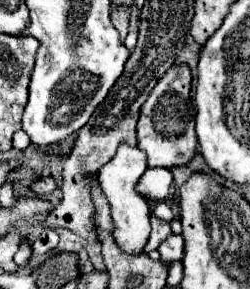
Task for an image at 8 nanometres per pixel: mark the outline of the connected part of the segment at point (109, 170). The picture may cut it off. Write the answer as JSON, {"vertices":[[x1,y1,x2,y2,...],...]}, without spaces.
{"vertices":[[124,143,118,147,116,155,98,171,102,191,108,195,108,201,112,205,114,237,118,241,118,247,126,253,142,253,150,235,150,205,134,189,144,171,146,171,146,153,142,153,136,147,128,147]]}

